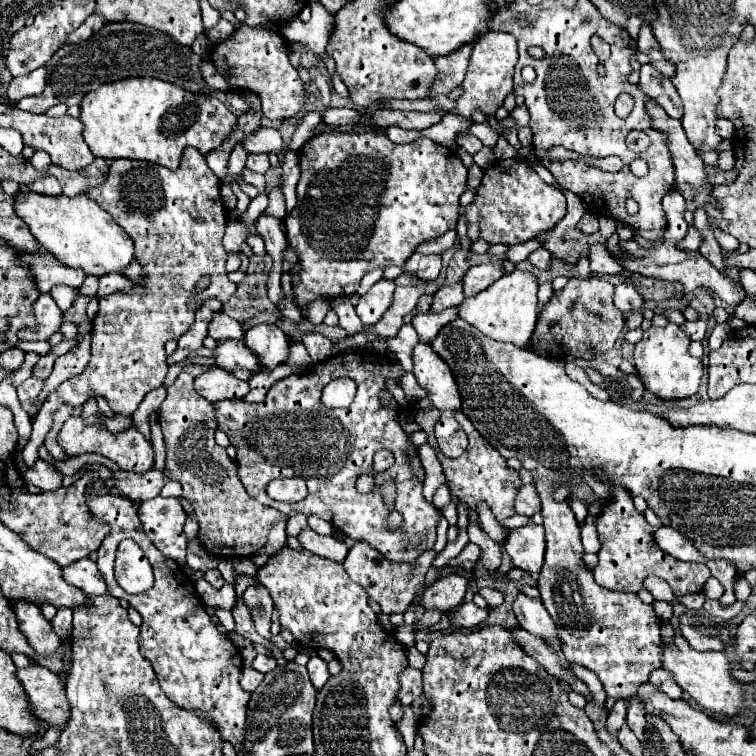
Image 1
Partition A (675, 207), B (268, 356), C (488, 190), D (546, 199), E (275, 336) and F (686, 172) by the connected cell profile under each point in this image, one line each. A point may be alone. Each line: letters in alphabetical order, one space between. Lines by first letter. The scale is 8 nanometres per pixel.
A
B E
C D
F

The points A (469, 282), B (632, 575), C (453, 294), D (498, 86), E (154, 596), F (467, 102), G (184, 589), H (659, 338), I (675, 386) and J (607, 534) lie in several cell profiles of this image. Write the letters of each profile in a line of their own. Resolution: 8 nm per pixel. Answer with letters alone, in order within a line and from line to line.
A
B J
C
D F
E G
H I

